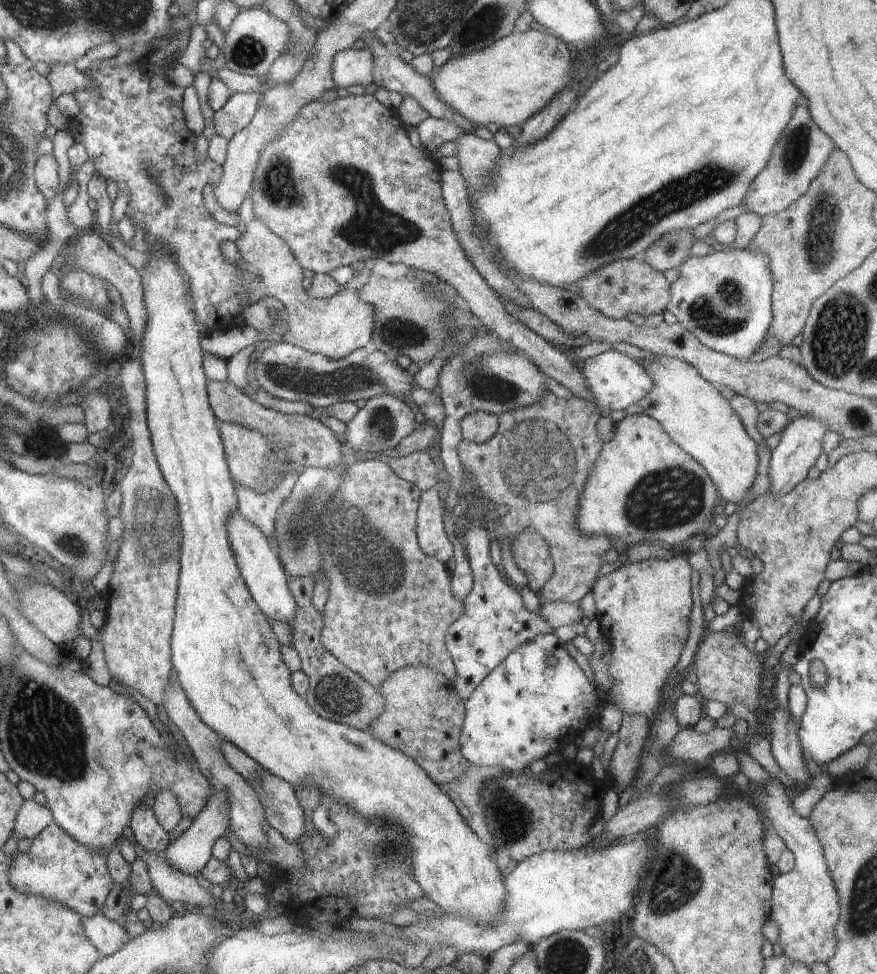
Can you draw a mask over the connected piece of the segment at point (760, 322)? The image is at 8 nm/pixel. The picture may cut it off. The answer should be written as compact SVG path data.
M728 247L728 250L714 252L710 256L692 257L679 268L678 280L670 284L670 302L667 310L678 319L678 323L688 328L698 341L715 352L748 361L752 354L762 348L766 334L772 324L772 276L768 266L768 256L760 250Z

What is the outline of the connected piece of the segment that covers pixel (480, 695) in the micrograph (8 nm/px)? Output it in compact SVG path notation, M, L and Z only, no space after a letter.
M554 633L536 636L534 640L518 646L494 668L465 702L460 753L475 770L498 766L505 771L525 771L532 762L545 759L552 752L563 754L567 745L584 735L587 725L599 724L600 713L608 702L611 702L608 694L596 690Z

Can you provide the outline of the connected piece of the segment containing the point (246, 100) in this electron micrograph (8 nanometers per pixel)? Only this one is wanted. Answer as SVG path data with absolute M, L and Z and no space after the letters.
M264 89L261 92L234 94L220 111L214 113L214 132L230 142L237 132L245 130L255 116Z

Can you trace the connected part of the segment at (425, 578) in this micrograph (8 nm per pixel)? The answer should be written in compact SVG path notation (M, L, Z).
M375 456L371 460L358 460L348 470L346 478L342 480L340 484L340 490L324 504L323 512L319 518L314 520L314 534L316 534L316 542L318 542L318 554L322 558L322 566L316 574L312 574L313 582L318 582L322 576L326 578L328 582L328 601L326 610L324 610L323 628L321 631L322 643L327 650L341 663L344 664L349 670L362 676L363 680L366 680L370 686L378 690L382 685L382 682L398 670L406 667L414 666L428 666L432 670L436 670L439 674L442 674L450 682L454 681L456 677L456 670L448 653L445 644L446 630L448 626L453 624L462 616L463 600L454 598L454 594L451 588L451 573L447 565L444 565L441 561L436 560L432 556L426 555L426 552L422 552L418 544L417 538L417 511L419 508L422 492L406 480L402 480L392 468L390 464L378 460Z

